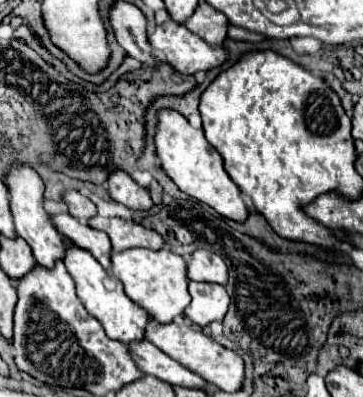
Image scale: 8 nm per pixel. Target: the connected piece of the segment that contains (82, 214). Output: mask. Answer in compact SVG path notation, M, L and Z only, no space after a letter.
M66 192L64 194L64 202L68 204L68 212L82 222L88 222L92 216L96 216L96 204L82 196L80 192Z

